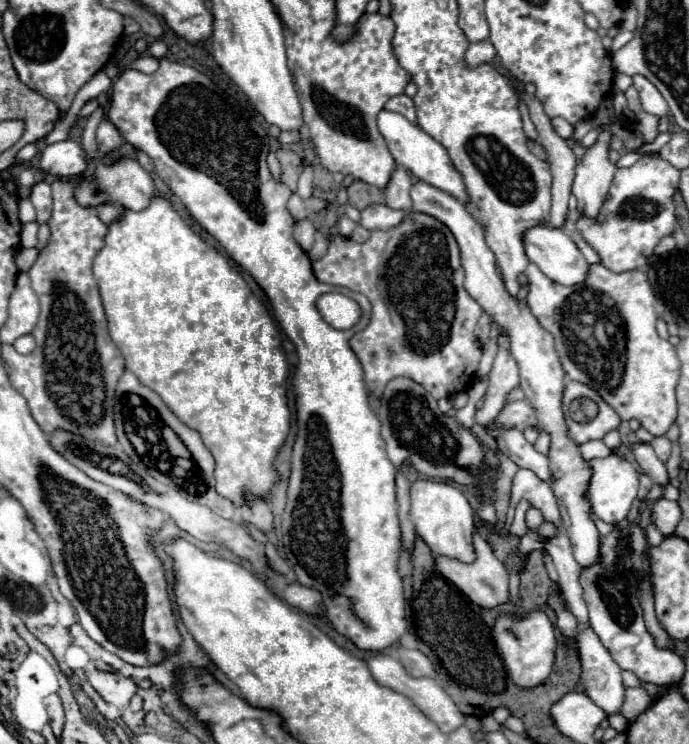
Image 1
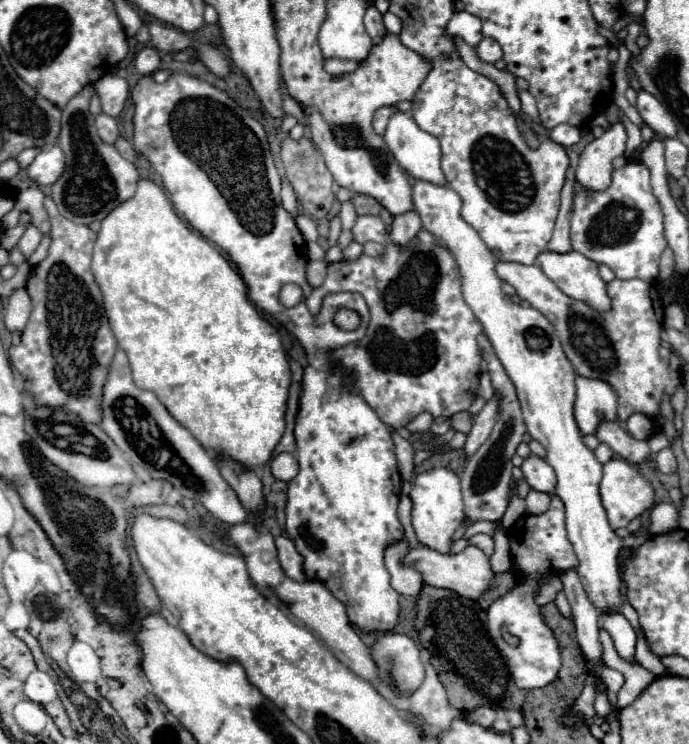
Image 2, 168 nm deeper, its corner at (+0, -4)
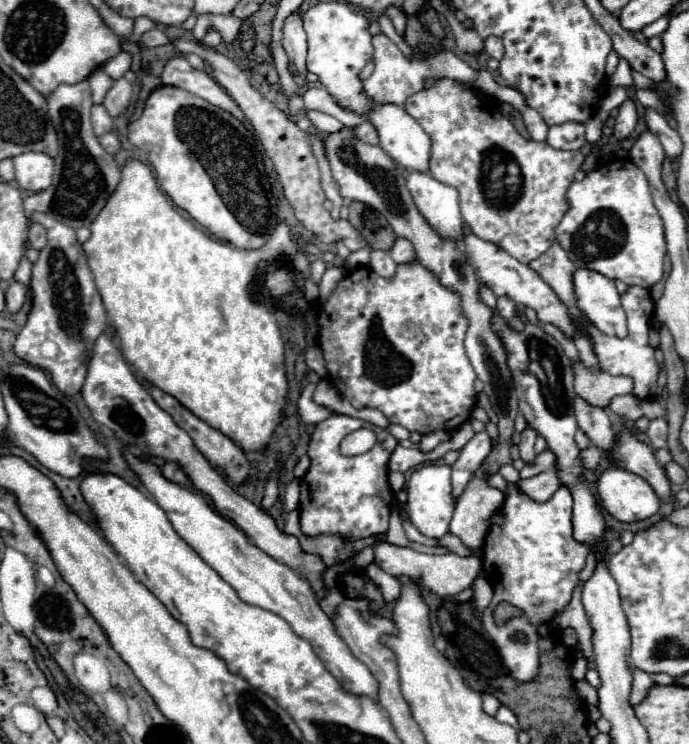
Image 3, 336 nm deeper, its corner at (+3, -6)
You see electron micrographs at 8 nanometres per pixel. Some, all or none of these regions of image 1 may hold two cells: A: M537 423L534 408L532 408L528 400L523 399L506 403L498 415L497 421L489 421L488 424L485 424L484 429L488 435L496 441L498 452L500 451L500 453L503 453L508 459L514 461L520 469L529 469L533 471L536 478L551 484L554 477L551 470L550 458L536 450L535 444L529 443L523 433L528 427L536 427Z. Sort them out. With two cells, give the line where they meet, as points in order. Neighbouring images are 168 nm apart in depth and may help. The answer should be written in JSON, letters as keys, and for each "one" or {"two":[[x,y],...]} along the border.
{"A":{"two":[[497,420],[503,426],[515,427],[522,432]]}}

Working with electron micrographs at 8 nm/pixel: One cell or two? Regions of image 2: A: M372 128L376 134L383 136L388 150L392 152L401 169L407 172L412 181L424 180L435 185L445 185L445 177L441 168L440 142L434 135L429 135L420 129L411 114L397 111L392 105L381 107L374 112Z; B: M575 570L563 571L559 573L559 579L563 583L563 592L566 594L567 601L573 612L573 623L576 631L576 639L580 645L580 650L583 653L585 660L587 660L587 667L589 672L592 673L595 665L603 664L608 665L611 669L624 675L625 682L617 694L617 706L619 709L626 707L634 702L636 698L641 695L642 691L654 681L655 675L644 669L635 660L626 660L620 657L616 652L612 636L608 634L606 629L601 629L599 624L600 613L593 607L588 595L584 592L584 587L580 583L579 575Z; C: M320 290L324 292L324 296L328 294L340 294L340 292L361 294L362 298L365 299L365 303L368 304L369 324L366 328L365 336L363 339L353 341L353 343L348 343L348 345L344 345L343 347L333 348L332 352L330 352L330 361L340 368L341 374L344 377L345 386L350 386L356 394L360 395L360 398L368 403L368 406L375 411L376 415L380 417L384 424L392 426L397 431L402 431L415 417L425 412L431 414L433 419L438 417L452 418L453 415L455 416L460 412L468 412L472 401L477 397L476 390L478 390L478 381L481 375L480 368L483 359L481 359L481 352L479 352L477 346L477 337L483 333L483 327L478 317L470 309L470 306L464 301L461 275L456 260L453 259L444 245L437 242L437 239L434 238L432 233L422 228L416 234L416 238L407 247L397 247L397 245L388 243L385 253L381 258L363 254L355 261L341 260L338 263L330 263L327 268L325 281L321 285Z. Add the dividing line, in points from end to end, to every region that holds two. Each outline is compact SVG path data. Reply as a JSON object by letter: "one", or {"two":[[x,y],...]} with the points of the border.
{"A":{"two":[[397,112],[394,112],[387,120],[383,136]]},"B":{"two":[[599,627],[598,639],[601,647],[601,661]]},"C":"one"}

